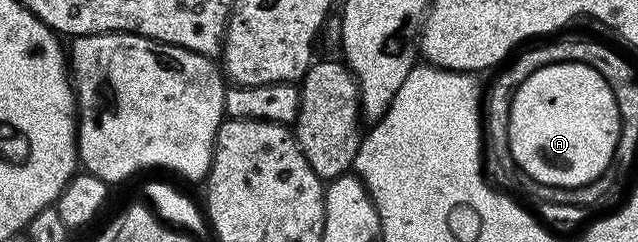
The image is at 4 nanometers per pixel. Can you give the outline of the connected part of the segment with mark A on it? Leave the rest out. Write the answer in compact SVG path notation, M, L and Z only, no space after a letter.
M553 63L544 69L536 69L536 73L528 76L524 81L524 85L520 85L516 89L514 100L510 106L510 118L504 127L504 134L506 140L510 142L510 158L513 166L515 168L518 166L527 175L525 177L527 180L552 185L553 187L588 187L597 184L601 180L598 178L606 170L611 170L618 154L618 138L620 137L622 124L622 118L616 105L616 97L612 97L612 89L608 85L608 81L604 81L604 77L600 73L596 73L596 69L592 69L583 63Z

